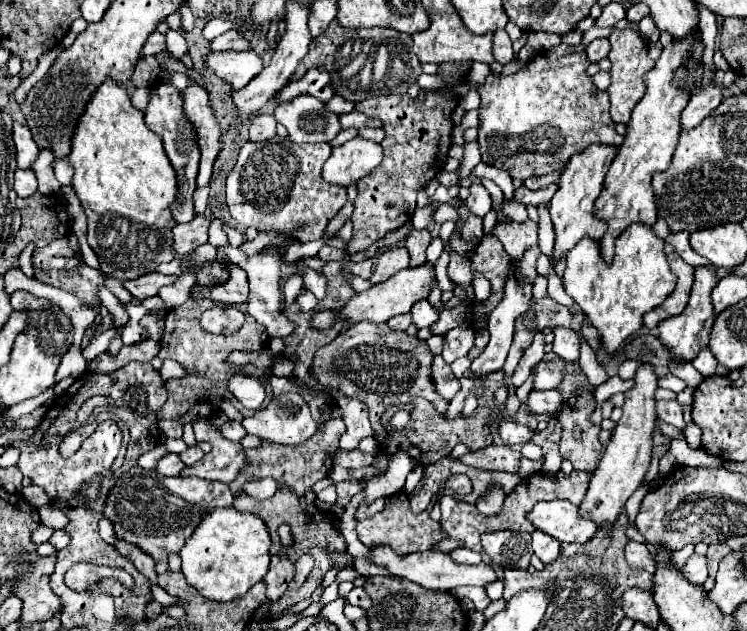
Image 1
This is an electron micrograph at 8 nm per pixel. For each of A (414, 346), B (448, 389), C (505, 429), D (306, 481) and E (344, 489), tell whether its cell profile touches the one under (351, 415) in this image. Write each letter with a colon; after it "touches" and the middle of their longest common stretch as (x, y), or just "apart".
A: touches (367, 408)
B: apart
C: apart
D: touches (344, 430)
E: apart

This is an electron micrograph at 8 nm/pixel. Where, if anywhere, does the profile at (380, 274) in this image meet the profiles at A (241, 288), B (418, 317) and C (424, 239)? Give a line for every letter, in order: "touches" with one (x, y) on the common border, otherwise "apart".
A: apart
B: apart
C: touches (408, 253)

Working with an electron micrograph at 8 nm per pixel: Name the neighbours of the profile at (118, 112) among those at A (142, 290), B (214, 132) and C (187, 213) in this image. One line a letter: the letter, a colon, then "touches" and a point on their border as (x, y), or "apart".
A: touches (139, 276)
B: apart
C: touches (169, 162)

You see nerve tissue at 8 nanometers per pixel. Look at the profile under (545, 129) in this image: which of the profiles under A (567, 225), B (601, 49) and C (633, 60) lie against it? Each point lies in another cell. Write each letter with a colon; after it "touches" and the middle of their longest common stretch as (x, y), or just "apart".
A: touches (586, 148)
B: touches (587, 55)
C: touches (609, 108)

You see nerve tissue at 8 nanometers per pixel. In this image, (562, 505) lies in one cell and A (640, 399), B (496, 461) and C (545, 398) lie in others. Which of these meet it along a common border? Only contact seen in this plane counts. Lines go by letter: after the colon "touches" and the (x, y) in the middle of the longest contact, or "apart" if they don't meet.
A: touches (588, 518)
B: apart
C: apart

